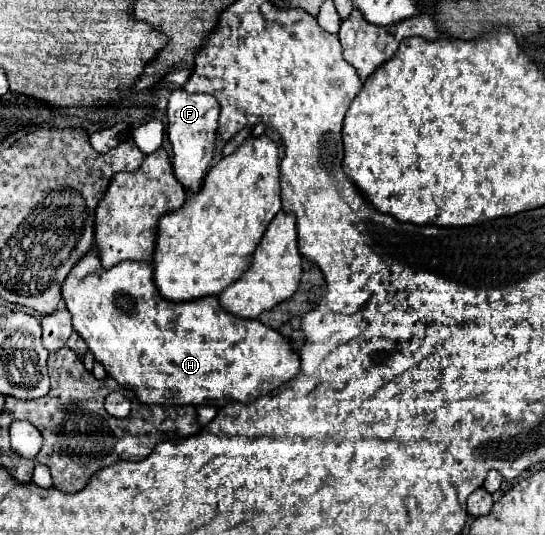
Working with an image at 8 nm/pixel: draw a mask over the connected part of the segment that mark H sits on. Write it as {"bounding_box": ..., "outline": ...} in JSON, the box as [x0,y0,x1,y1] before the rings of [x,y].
{"bounding_box":[61,250,299,406],"outline":[[[89,250],[71,268],[71,274],[67,274],[61,286],[61,296],[71,312],[73,328],[87,342],[95,362],[103,364],[111,378],[115,378],[121,386],[129,386],[145,404],[201,406],[211,400],[253,402],[299,372],[299,356],[291,350],[285,336],[263,326],[259,320],[247,320],[235,314],[231,316],[221,308],[217,296],[205,296],[179,304],[165,300],[153,282],[151,262],[123,261],[103,270],[99,252]]]}

